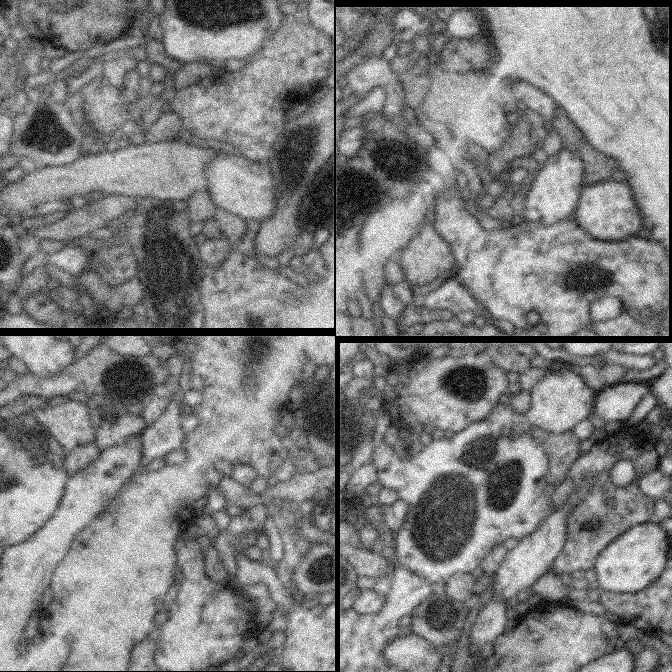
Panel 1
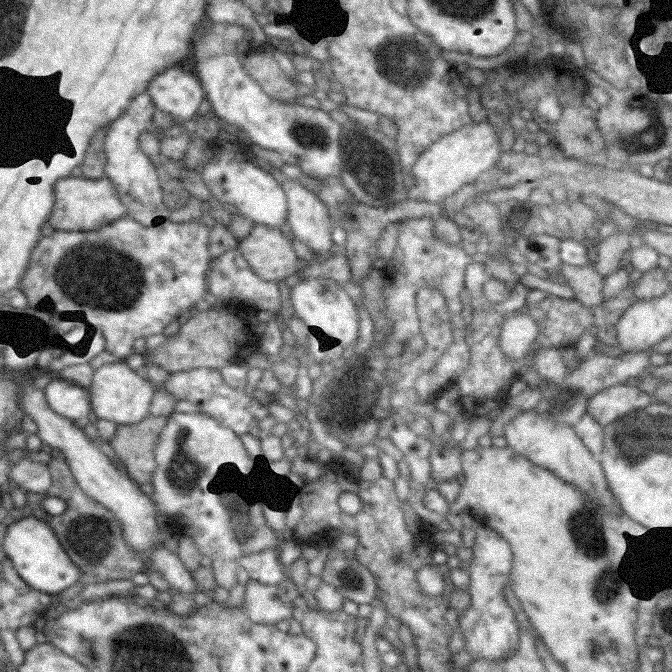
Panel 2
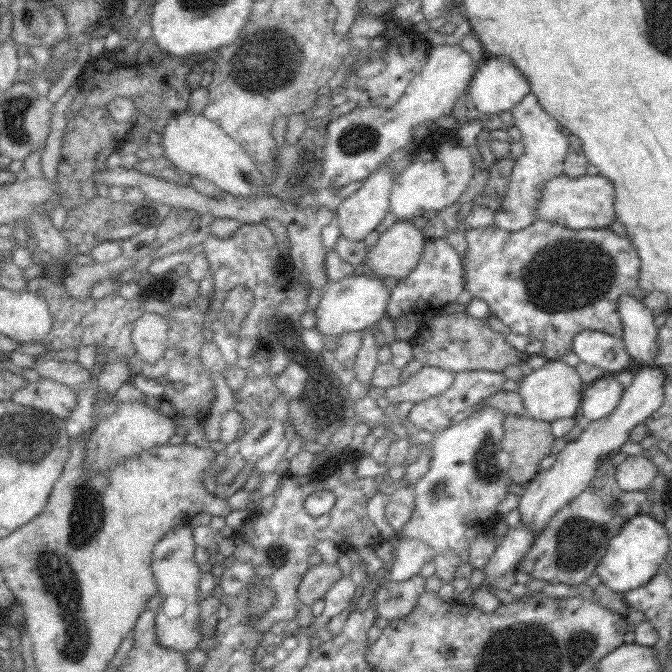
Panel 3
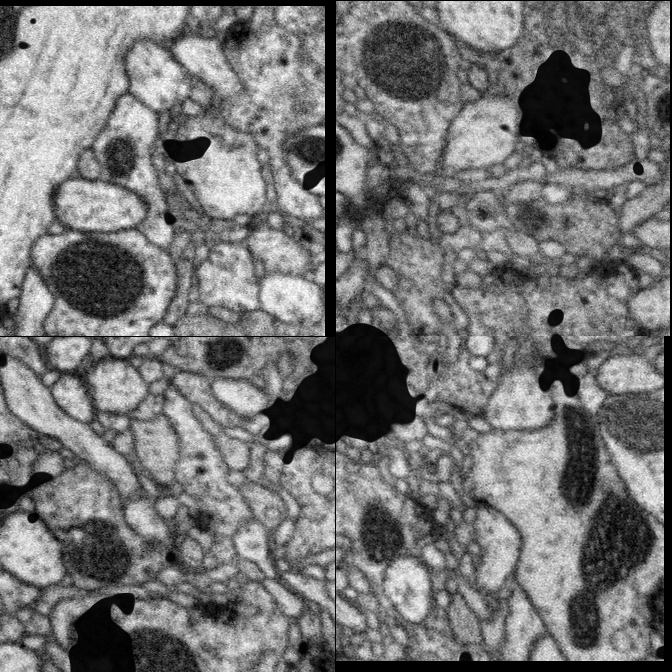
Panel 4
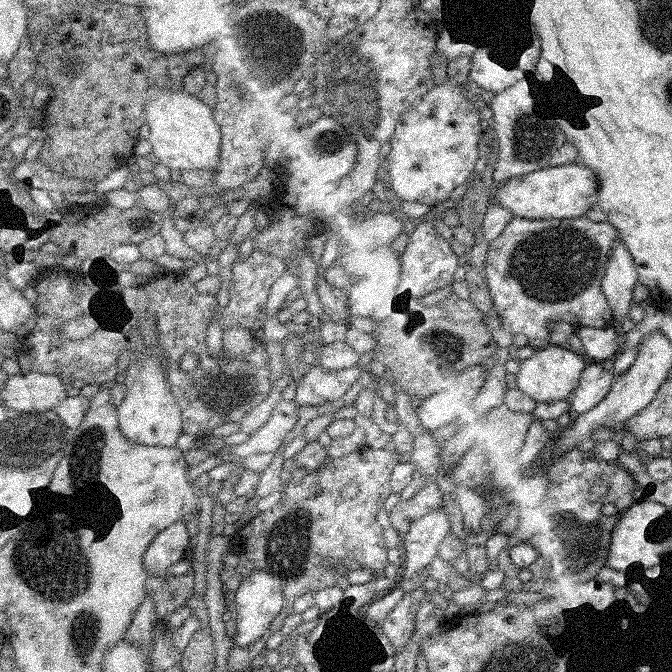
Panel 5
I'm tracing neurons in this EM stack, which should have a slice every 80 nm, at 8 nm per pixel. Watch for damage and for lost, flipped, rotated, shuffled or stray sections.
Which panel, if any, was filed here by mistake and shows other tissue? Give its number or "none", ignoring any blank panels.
none

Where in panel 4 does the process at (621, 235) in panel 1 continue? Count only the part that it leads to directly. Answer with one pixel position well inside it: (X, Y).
(88, 205)

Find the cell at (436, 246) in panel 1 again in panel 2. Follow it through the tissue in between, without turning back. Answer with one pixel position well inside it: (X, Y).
(267, 251)

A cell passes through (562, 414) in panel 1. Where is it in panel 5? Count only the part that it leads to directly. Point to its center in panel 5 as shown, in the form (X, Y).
(552, 373)

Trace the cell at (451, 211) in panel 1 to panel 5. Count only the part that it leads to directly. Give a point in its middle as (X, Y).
(538, 272)

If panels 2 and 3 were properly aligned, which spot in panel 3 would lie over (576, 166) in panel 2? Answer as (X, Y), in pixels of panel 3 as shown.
(95, 166)

